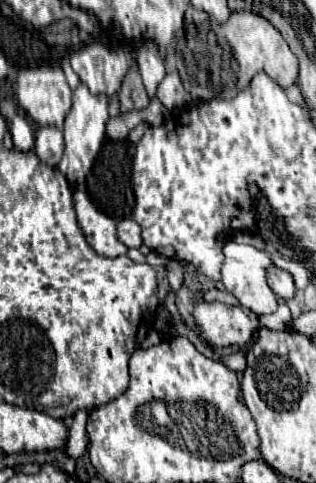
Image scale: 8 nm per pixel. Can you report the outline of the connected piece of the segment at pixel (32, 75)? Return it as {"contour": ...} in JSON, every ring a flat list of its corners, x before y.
{"contour":[[49,66,25,68,25,70,19,70,19,76,17,76,17,100,27,114,31,112,31,118,39,126,63,128,63,120,71,110,71,88,61,68,49,68]]}

